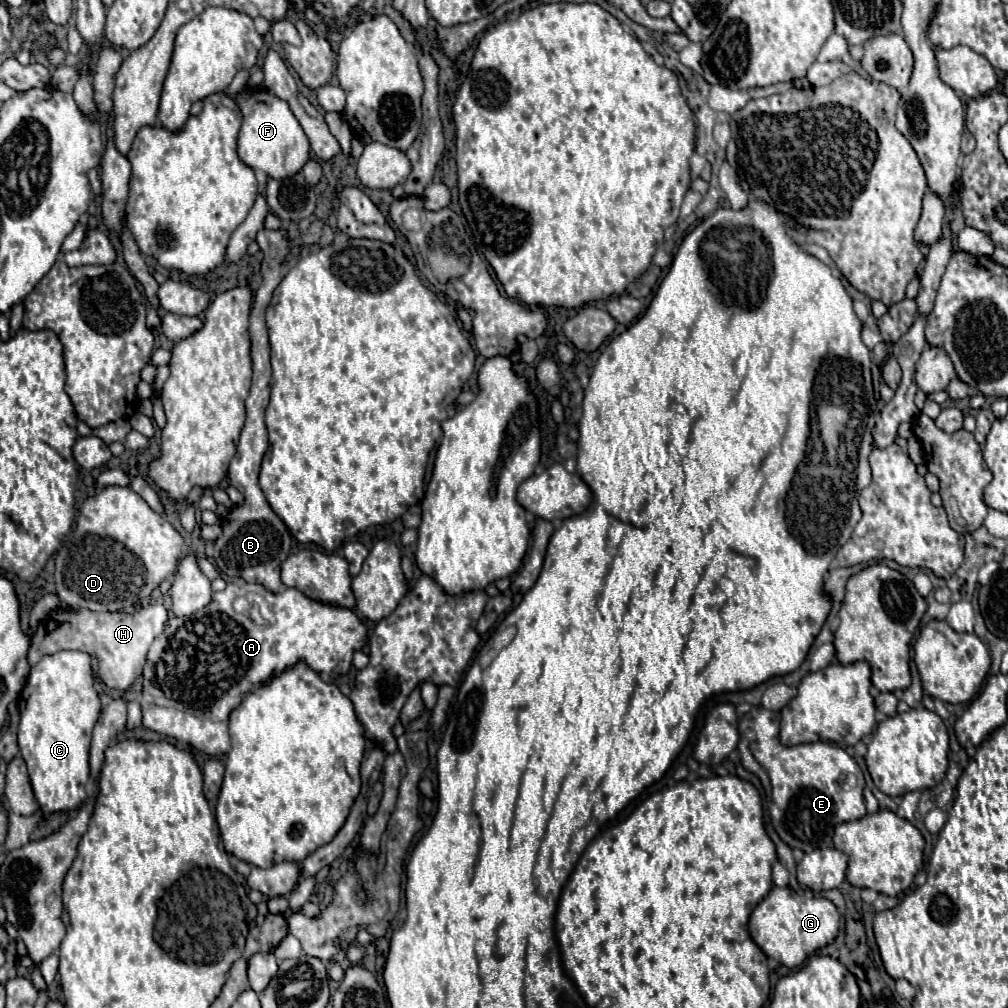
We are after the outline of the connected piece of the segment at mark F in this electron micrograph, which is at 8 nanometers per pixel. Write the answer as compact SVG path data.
M260 87L254 89L244 89L238 95L238 105L242 109L244 121L242 121L242 129L238 135L238 157L252 169L262 169L270 179L286 179L288 175L296 175L296 171L300 171L312 157L310 157L310 143L306 133L302 131L300 123L296 121L294 113L290 111L288 103L284 103L282 99L272 97L270 93L266 93Z

